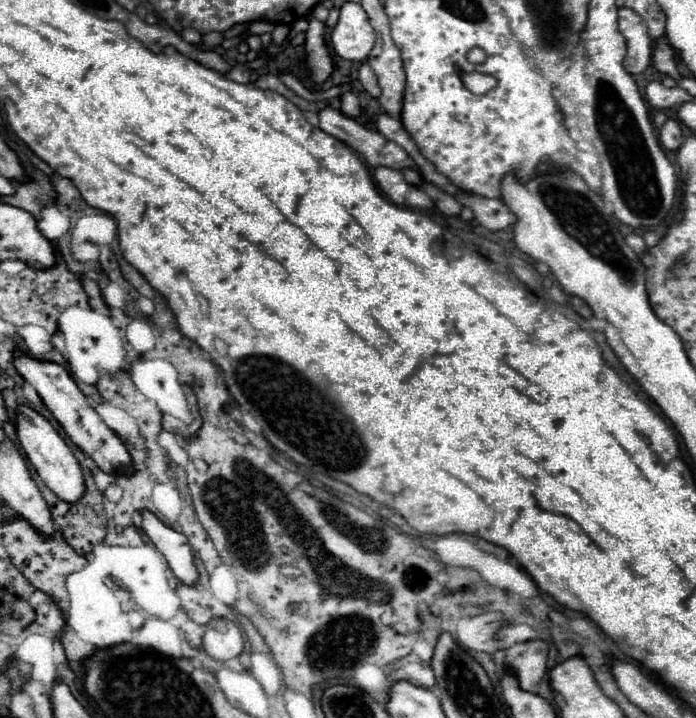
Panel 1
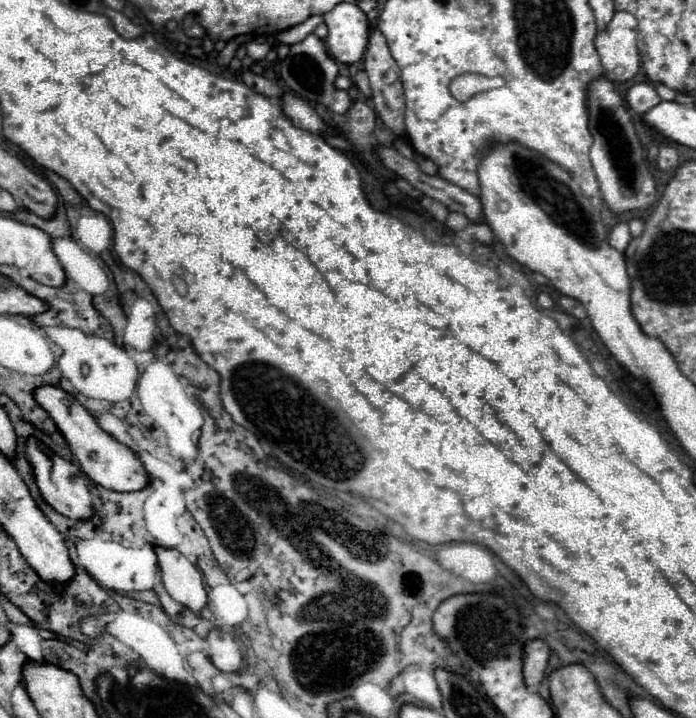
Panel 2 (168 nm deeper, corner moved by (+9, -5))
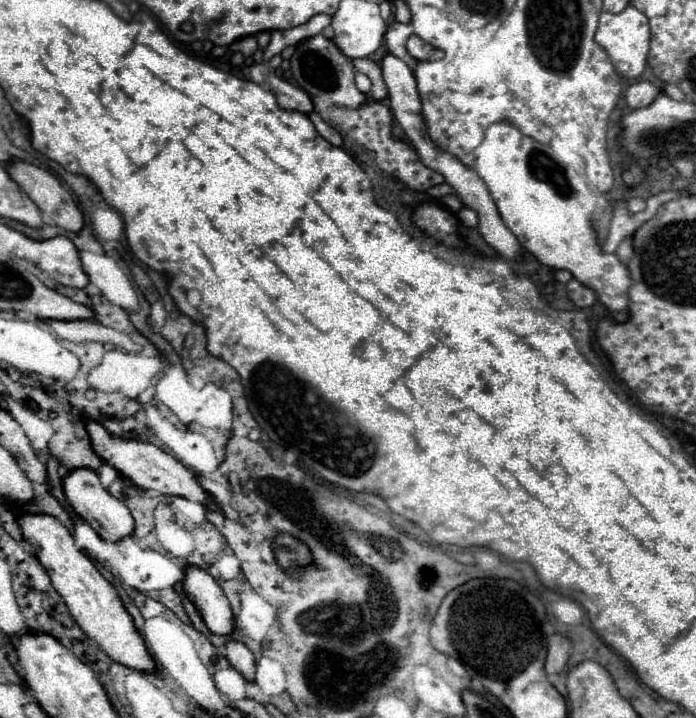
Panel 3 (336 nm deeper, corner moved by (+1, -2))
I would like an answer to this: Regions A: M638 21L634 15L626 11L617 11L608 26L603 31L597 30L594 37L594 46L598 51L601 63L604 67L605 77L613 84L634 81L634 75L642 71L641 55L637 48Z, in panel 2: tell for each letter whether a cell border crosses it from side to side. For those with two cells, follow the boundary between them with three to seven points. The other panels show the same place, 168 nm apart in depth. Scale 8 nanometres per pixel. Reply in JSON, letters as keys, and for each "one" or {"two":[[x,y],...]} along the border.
{"A":"one"}

